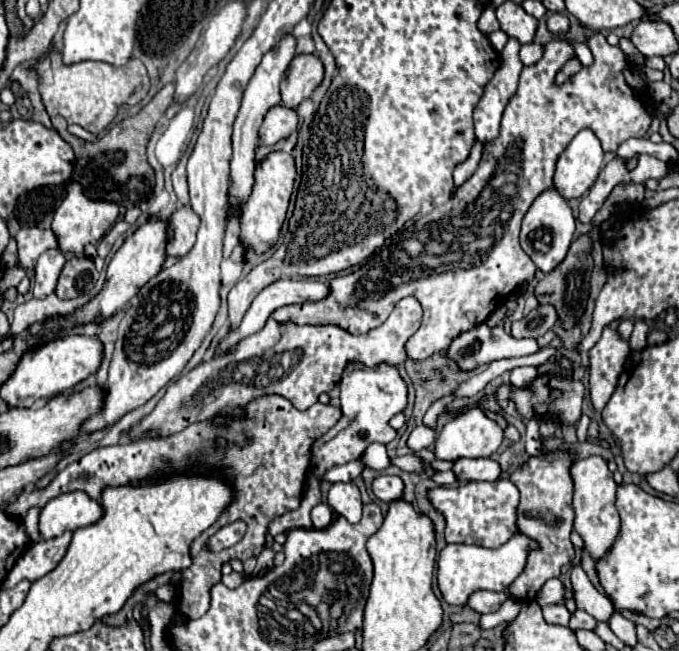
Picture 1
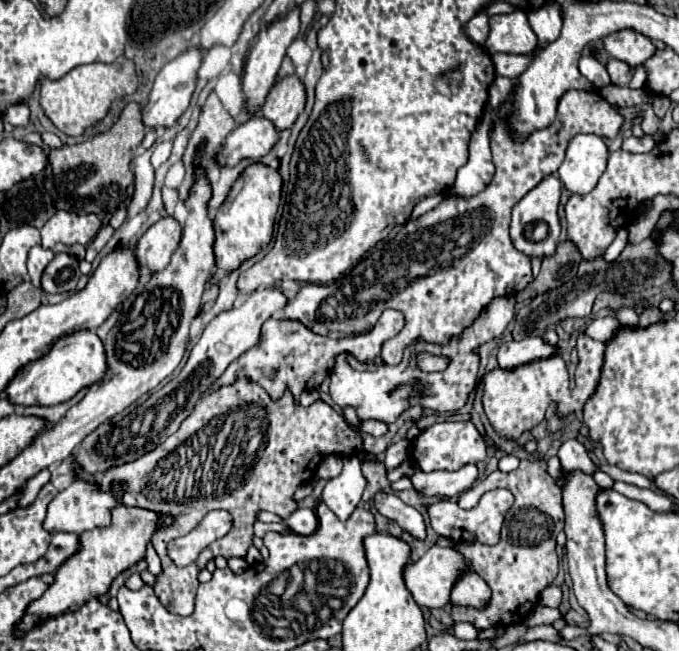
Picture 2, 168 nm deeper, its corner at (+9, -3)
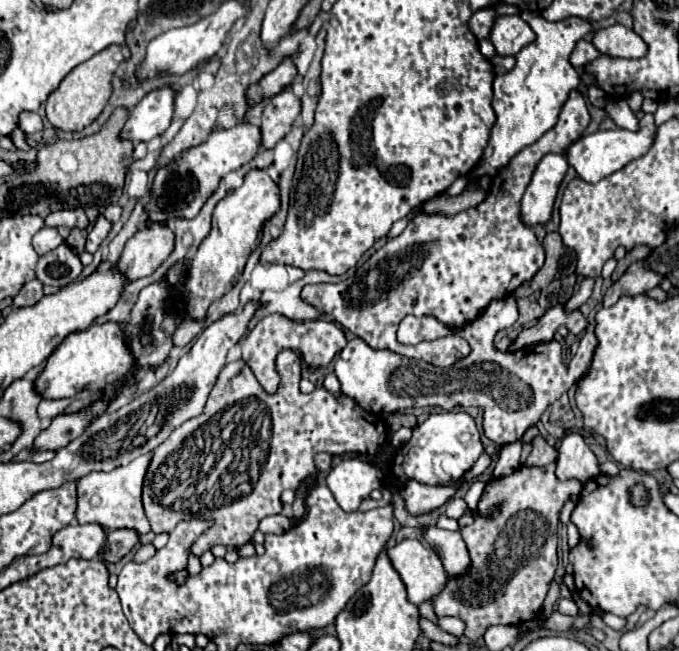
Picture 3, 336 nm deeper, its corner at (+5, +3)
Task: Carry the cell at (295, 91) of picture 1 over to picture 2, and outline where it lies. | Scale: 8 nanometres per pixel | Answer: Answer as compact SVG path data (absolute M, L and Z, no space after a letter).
M287 76L279 80L279 84L269 92L265 104L261 106L261 114L273 122L273 126L281 132L295 124L297 116L305 108L305 86L295 76Z

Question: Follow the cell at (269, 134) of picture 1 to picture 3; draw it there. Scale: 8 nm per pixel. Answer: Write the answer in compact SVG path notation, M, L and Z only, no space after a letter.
M241 122L229 130L213 132L207 142L185 150L179 160L157 170L151 204L145 206L147 218L157 222L165 222L169 218L195 218L205 200L219 186L219 180L231 170L237 170L249 160L253 160L259 150L261 150L261 128L255 124Z

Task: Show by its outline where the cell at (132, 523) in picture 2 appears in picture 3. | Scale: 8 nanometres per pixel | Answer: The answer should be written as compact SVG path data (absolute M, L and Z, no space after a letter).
M135 528L111 530L105 538L105 546L101 548L101 560L115 564L123 556L127 556L137 544L139 544L139 534Z

